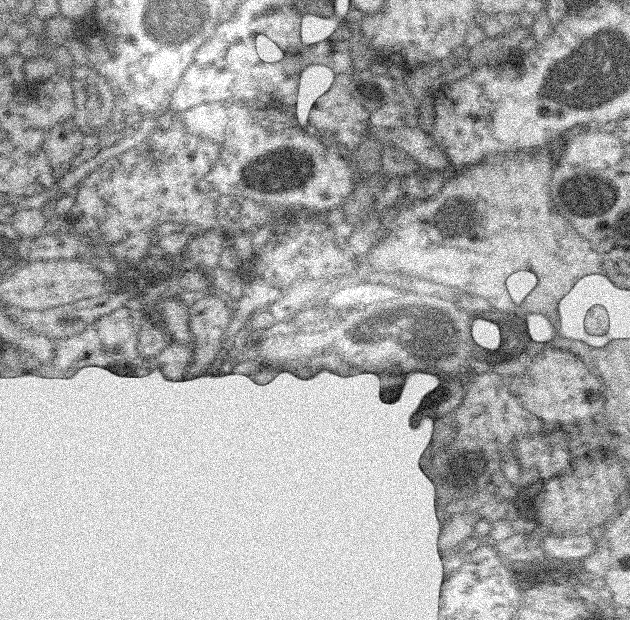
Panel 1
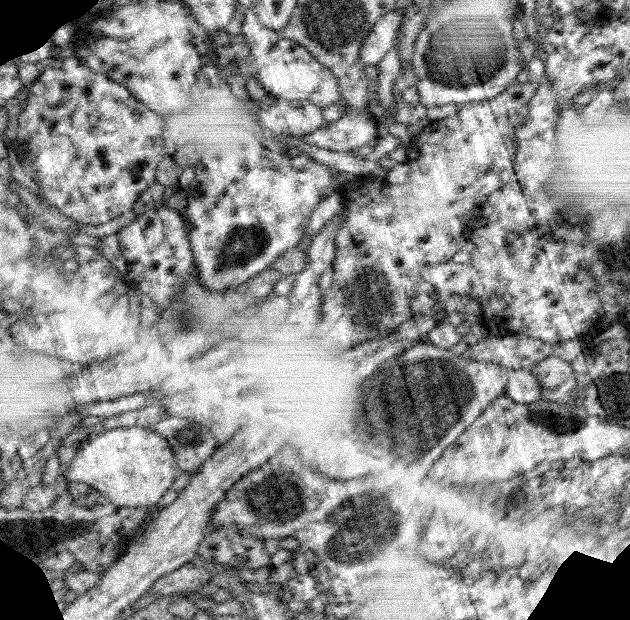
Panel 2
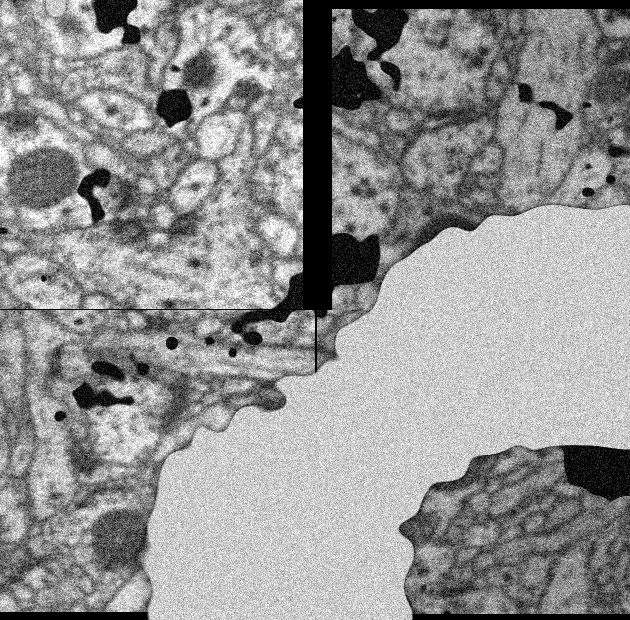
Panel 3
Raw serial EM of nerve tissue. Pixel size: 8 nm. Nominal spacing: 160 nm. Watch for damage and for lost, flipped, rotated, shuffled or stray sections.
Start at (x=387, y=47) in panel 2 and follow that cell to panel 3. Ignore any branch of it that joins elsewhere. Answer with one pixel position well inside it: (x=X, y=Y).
(x=113, y=108)

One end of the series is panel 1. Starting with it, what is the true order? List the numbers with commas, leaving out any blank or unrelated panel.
1, 3, 2

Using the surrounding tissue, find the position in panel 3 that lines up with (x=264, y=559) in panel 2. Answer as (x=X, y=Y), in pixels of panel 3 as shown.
(x=495, y=488)

